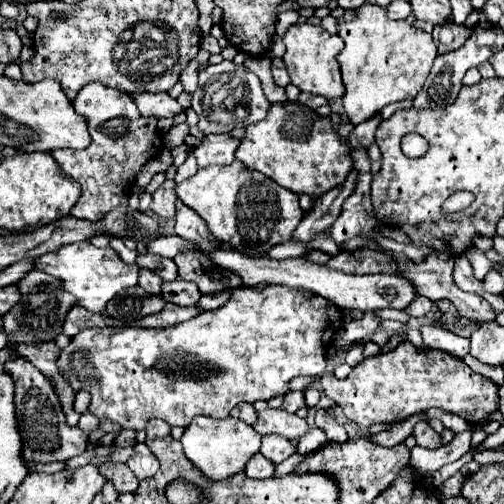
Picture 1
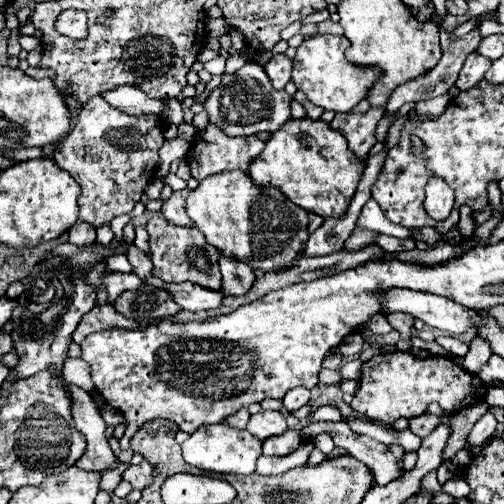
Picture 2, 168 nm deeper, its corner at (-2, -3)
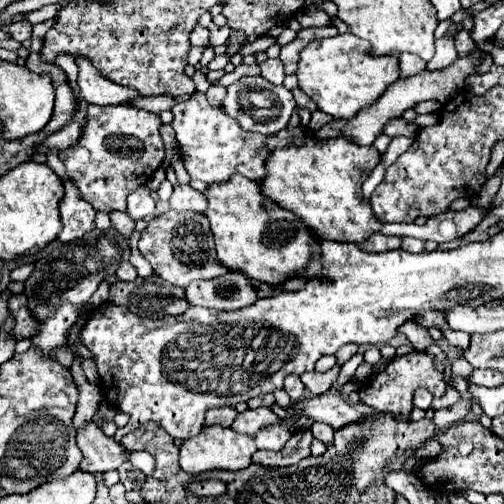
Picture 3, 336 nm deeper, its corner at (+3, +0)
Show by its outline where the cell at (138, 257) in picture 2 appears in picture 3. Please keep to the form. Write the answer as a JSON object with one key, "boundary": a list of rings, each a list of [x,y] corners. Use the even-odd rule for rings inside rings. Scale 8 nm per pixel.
{"boundary":[[[126,211],[110,213],[110,219],[112,219],[112,227],[116,231],[120,231],[124,237],[130,237],[132,235],[132,231],[134,231],[134,219]]]}

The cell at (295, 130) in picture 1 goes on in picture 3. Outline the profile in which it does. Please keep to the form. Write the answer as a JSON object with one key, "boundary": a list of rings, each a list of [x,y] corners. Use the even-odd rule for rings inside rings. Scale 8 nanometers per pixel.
{"boundary":[[[308,135],[302,147],[276,149],[268,157],[268,175],[260,185],[266,197],[296,213],[318,239],[360,245],[382,229],[382,221],[374,217],[370,203],[362,195],[362,183],[378,163],[380,153],[376,147],[360,147],[346,137],[316,141],[316,137]]]}

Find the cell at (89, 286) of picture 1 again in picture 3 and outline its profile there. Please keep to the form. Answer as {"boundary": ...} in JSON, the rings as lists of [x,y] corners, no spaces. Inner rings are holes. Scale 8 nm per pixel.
{"boundary":[[[124,261],[116,275],[118,275],[120,281],[134,281],[138,277],[138,271],[136,271],[136,267],[130,261]]]}

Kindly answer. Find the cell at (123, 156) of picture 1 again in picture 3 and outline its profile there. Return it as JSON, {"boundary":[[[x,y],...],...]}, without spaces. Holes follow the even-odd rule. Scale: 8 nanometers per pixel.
{"boundary":[[[88,105],[86,119],[88,125],[82,139],[74,147],[60,151],[58,157],[66,165],[82,197],[96,211],[124,211],[126,197],[140,185],[146,185],[152,173],[164,161],[166,149],[158,131],[160,119],[150,111],[142,111],[130,105]]]}

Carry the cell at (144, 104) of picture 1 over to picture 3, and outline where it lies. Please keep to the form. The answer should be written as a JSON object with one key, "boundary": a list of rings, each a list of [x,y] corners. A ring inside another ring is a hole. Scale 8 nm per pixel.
{"boundary":[[[76,57],[76,65],[78,65],[78,87],[82,101],[94,105],[122,105],[128,99],[138,97],[138,93],[132,87],[108,81],[88,61],[88,57]]]}

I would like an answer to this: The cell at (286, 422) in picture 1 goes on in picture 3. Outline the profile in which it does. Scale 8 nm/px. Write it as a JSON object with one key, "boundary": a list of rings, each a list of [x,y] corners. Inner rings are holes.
{"boundary":[[[258,407],[258,409],[246,409],[244,413],[236,415],[236,421],[232,423],[232,429],[244,435],[256,435],[262,427],[268,427],[272,423],[278,423],[280,419],[272,413],[268,407]]]}

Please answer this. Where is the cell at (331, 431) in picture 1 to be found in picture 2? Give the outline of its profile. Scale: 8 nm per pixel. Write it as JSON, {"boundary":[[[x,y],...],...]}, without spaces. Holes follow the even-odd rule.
{"boundary":[[[341,420],[341,422],[313,422],[303,428],[301,440],[313,440],[321,432],[329,432],[329,436],[333,438],[337,448],[347,450],[351,456],[355,456],[357,460],[367,464],[367,468],[375,476],[375,484],[385,486],[391,480],[397,480],[401,476],[397,458],[387,450],[387,446],[369,438],[369,436],[361,436],[357,432],[353,434],[351,428],[345,424],[345,420]]]}

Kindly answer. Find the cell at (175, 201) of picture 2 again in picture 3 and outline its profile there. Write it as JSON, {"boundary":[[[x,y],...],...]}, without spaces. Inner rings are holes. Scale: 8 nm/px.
{"boundary":[[[176,185],[170,197],[170,207],[176,211],[184,211],[184,209],[204,211],[208,207],[208,199],[204,193],[196,191],[192,185]]]}

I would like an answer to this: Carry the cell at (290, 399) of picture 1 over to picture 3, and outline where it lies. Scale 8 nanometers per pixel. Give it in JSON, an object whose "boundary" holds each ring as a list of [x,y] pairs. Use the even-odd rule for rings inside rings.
{"boundary":[[[296,375],[284,379],[284,389],[286,389],[286,393],[292,397],[292,401],[300,401],[302,395],[304,395],[304,383],[302,383],[300,377],[296,377]]]}

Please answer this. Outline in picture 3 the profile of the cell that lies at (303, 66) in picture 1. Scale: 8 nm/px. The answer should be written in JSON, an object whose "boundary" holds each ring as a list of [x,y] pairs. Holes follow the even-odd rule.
{"boundary":[[[344,33],[330,39],[316,39],[306,45],[300,53],[296,77],[300,89],[320,111],[336,119],[352,119],[360,109],[372,105],[388,85],[400,79],[400,61],[398,57],[372,57],[368,53],[368,41]]]}

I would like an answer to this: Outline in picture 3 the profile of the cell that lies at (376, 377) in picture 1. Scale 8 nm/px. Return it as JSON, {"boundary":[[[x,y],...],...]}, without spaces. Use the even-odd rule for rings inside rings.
{"boundary":[[[412,351],[404,357],[394,357],[380,373],[372,375],[368,385],[360,391],[360,399],[364,405],[374,407],[382,413],[394,417],[408,417],[412,411],[412,395],[418,387],[428,389],[434,397],[442,397],[446,391],[446,381],[444,381],[444,373],[436,371],[434,367],[434,355]]]}

